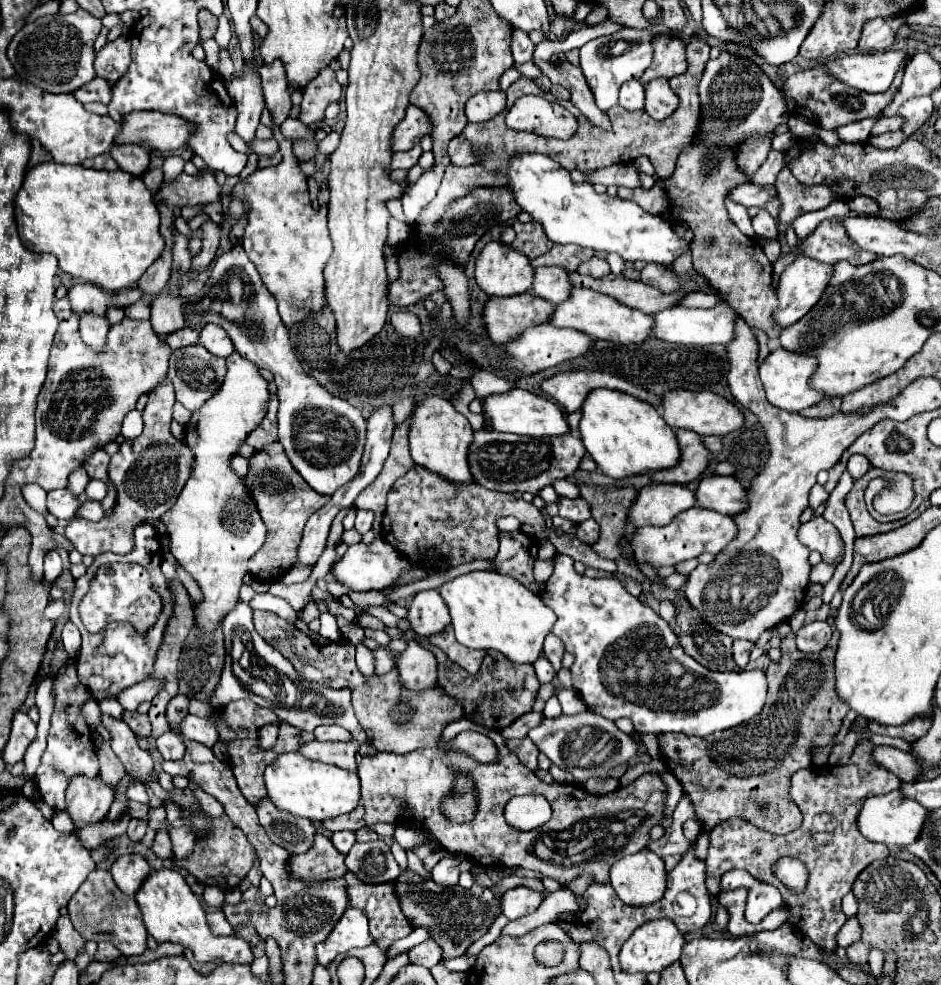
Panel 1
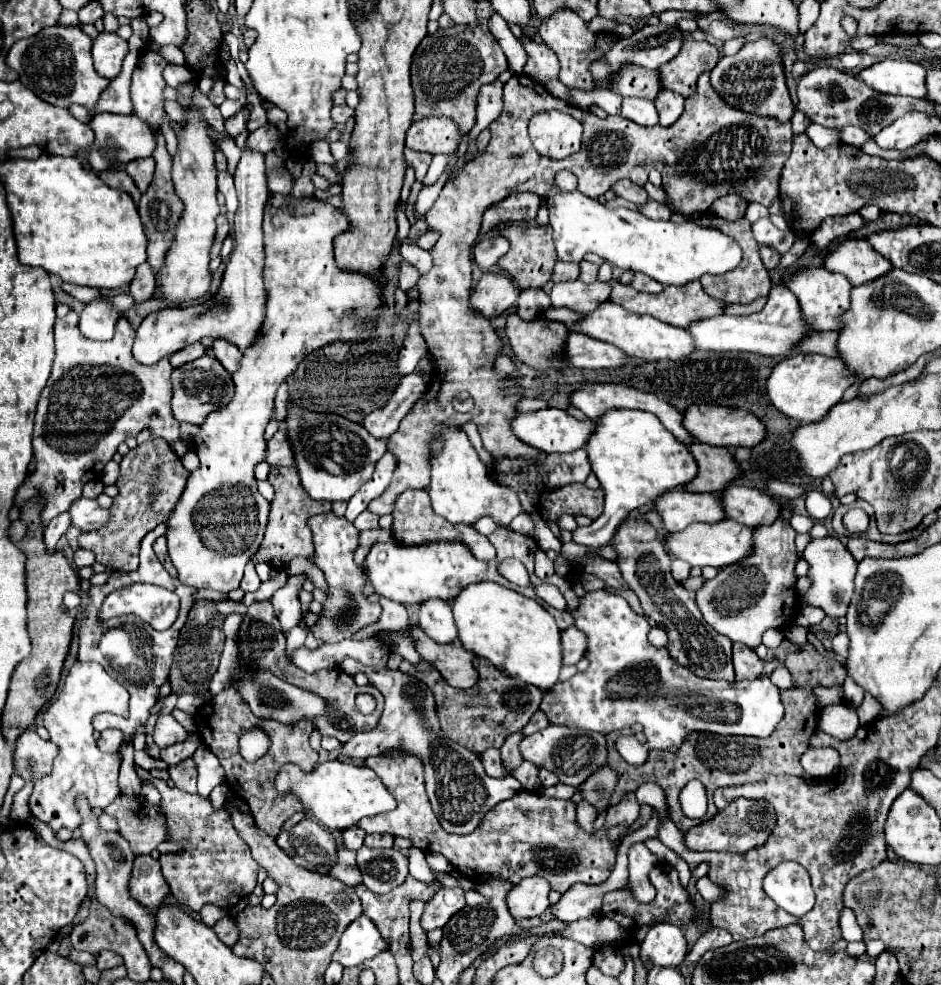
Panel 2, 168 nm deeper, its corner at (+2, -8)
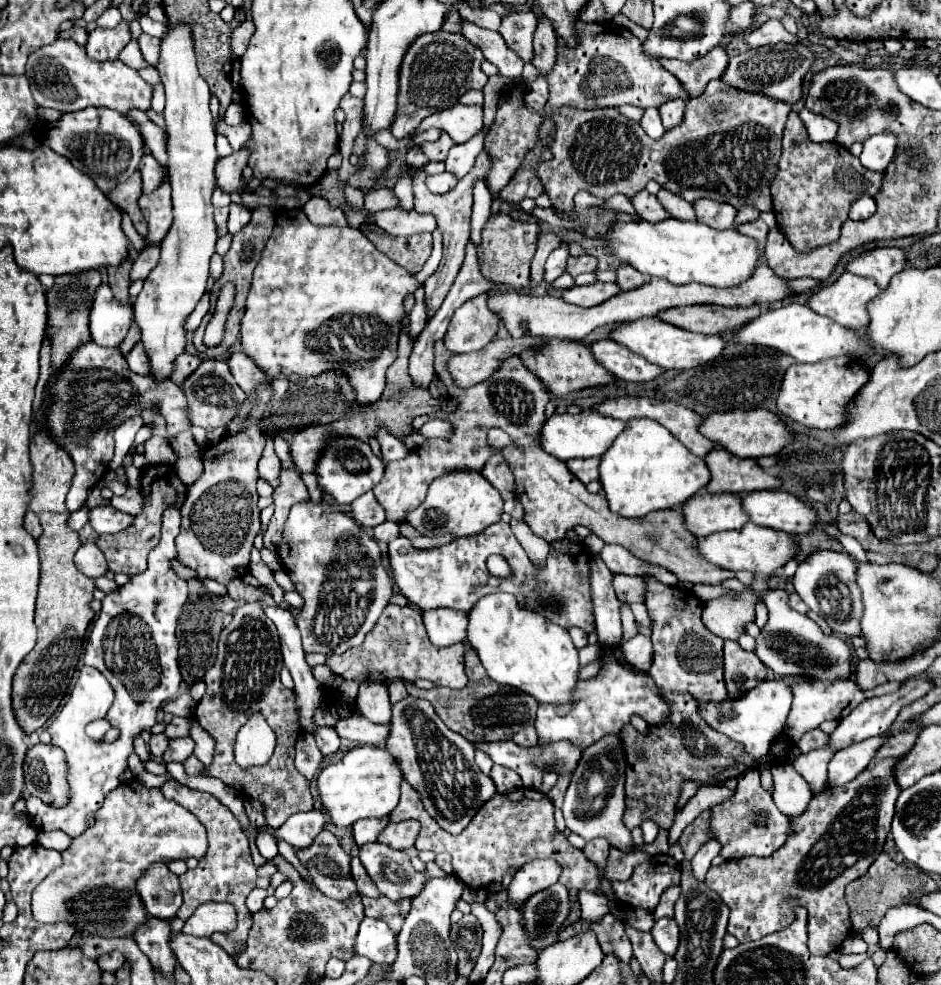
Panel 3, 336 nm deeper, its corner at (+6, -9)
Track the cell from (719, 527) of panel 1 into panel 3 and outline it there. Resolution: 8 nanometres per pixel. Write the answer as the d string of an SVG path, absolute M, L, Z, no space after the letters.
M747 522L741 530L735 532L717 532L705 538L699 538L699 552L715 566L739 572L759 572L759 574L775 574L779 568L783 568L791 558L797 558L801 554L799 544L785 532L757 526L753 522Z

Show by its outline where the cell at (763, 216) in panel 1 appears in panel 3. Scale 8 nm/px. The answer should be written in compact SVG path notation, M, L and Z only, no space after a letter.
M761 218L751 220L751 222L745 222L745 224L741 224L737 230L739 230L741 234L747 234L747 236L759 240L759 244L761 244L761 252L765 250L765 240L767 240L767 232L769 232L769 228L767 228L767 224L765 224Z

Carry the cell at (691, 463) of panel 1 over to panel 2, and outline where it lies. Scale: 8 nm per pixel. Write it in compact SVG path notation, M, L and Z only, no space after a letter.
M693 441L689 445L689 451L697 461L699 475L683 487L685 491L717 493L739 475L739 465L725 447L713 447Z

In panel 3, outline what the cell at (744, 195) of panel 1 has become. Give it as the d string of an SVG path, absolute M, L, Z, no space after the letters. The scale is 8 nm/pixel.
M695 200L691 202L697 222L707 224L709 228L715 230L727 230L733 228L737 210L731 204L725 202L715 202L715 200Z

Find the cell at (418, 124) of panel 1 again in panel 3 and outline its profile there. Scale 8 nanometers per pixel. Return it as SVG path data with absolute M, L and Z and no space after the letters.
M455 104L453 108L447 108L443 112L425 118L419 124L419 132L431 126L445 130L457 144L463 144L483 128L483 106Z

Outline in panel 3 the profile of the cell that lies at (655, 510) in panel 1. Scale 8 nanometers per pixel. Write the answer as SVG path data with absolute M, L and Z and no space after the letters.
M695 494L683 504L683 514L685 526L697 538L723 530L741 530L749 522L739 494Z

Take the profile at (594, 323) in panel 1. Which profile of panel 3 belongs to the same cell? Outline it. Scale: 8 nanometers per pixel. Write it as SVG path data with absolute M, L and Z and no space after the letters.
M641 318L637 322L623 324L621 328L617 328L613 332L613 340L667 370L689 370L689 368L703 366L703 364L715 360L727 346L727 342L721 336L693 334L693 332L677 328L669 322L663 322L661 318Z

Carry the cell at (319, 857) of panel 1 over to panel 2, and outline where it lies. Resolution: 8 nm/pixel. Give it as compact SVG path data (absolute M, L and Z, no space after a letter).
M339 847L337 849L337 863L331 867L329 875L343 881L343 883L347 883L347 885L361 883L361 871L355 863L355 853L349 851L349 849Z

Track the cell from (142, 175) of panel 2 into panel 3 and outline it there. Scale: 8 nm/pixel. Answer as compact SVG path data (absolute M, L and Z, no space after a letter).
M145 154L141 158L141 176L143 176L143 194L149 194L165 182L167 166L157 164L157 160L151 154Z

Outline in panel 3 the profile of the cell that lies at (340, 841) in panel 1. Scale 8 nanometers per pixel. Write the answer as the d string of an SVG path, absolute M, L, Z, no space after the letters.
M389 816L357 820L357 822L353 824L353 836L355 836L357 846L363 846L363 844L369 844L369 842L375 842L377 836L385 830L387 824L389 824Z

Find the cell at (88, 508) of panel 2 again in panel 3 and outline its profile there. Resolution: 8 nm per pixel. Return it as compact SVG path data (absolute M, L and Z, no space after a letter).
M99 506L99 508L91 508L89 512L89 524L99 534L117 534L123 528L129 528L131 522L133 522L131 514L119 512L113 506Z

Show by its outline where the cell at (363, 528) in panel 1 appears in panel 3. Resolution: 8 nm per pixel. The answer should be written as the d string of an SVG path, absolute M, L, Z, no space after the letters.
M367 492L363 496L359 496L353 504L351 504L353 516L359 524L363 524L365 528L373 528L381 522L385 522L385 510L381 508L381 504L377 504L373 492Z

